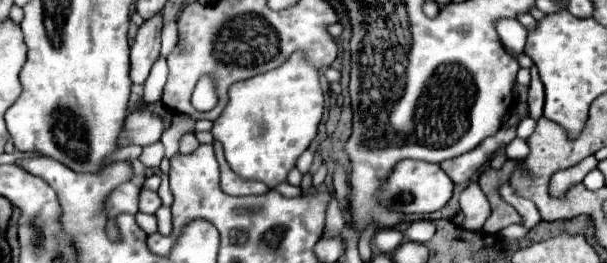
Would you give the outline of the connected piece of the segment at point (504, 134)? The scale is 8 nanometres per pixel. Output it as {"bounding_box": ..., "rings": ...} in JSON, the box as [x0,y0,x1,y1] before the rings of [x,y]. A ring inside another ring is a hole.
{"bounding_box":[441,126,517,186],"rings":[[[517,126],[501,128],[497,134],[485,138],[477,148],[469,150],[467,154],[461,154],[457,158],[451,158],[451,160],[441,162],[441,168],[449,174],[449,178],[455,184],[467,186],[471,182],[471,178],[477,174],[477,170],[485,162],[489,162],[491,156],[495,156],[501,148],[505,148],[515,136],[517,136]]]}

